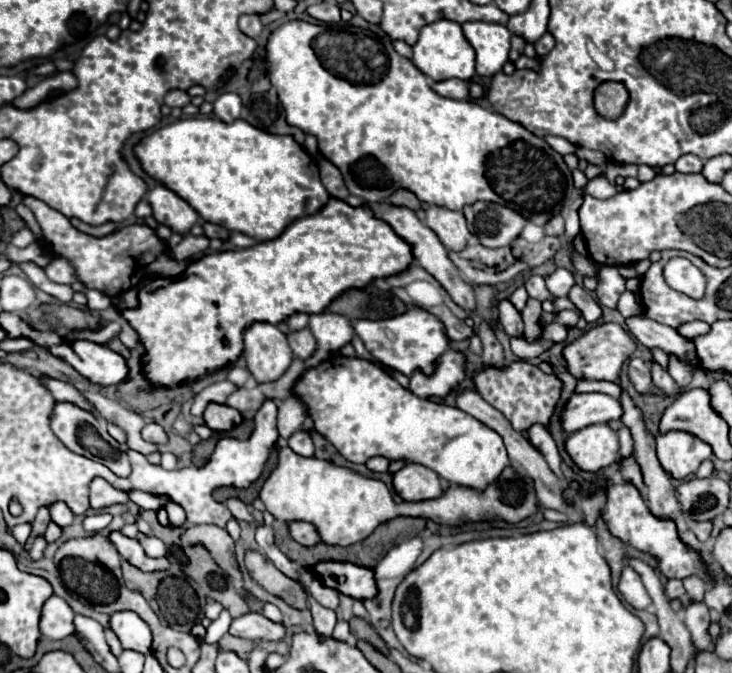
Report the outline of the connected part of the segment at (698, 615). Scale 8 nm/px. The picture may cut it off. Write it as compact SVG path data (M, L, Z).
M692 603L690 607L684 609L682 617L684 617L684 625L688 627L688 631L694 639L694 645L700 651L714 651L716 643L712 641L710 631L708 631L708 627L710 627L708 607L704 603Z

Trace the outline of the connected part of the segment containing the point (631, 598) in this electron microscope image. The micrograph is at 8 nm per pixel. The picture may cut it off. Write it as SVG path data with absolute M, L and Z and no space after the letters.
M626 565L624 571L622 571L622 579L620 579L620 585L618 585L618 591L622 593L622 597L634 607L634 609L648 609L652 605L652 599L640 579L640 575L630 567Z

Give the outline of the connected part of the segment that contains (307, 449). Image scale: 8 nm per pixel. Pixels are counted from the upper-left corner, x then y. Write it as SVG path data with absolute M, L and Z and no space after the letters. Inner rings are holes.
M300 429L296 431L290 439L288 439L288 445L292 451L296 451L298 455L304 455L304 457L310 457L314 455L314 443L312 443L312 437L308 431Z

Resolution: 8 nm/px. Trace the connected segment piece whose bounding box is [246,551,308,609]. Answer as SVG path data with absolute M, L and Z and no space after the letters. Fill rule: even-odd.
M248 551L246 553L246 569L250 573L250 577L260 583L268 593L282 597L288 605L296 607L296 609L306 609L308 607L308 593L306 589L286 577L282 571L278 571L274 567L274 563L270 563L268 559L264 559L262 553L258 551Z

